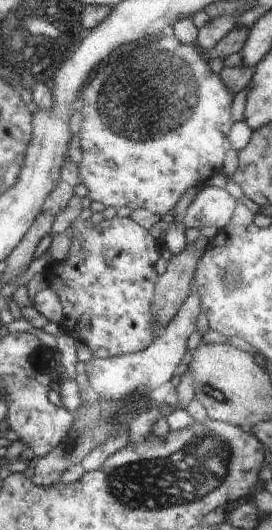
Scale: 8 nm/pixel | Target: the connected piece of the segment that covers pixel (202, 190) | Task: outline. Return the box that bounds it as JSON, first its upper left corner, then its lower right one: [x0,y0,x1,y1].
[181,185,237,229]

